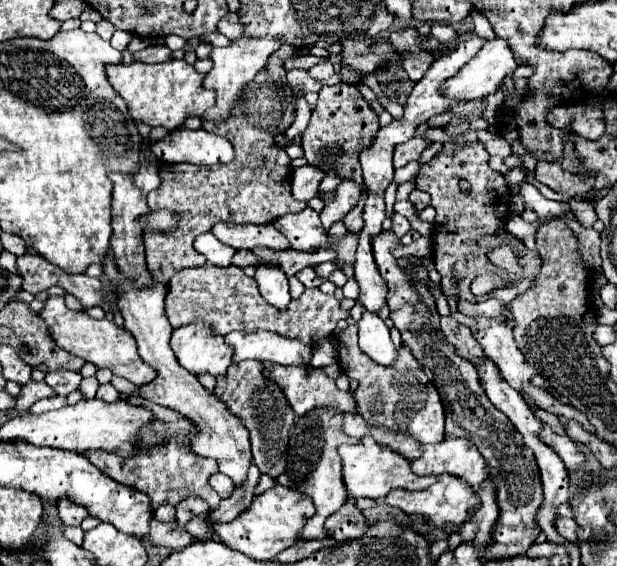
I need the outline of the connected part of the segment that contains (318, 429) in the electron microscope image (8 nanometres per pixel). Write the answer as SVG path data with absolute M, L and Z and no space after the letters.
M315 408L315 410L309 410L305 416L297 418L291 430L289 448L287 448L287 476L295 484L295 490L307 494L317 508L315 516L305 524L299 544L305 540L325 538L327 530L323 524L327 516L337 512L347 500L347 488L343 482L341 458L337 454L337 448L339 444L357 444L359 440L347 436L341 424L343 424L343 412L335 408Z

